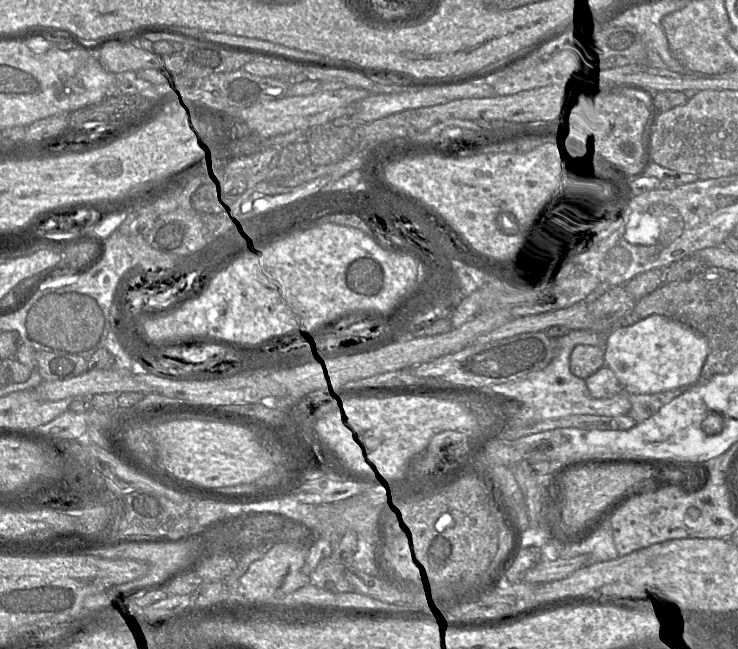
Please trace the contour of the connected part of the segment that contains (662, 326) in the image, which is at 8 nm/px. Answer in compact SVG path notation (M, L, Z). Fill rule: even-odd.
M652 314L631 325L610 330L605 336L604 353L605 365L614 372L624 389L633 394L654 394L698 383L709 355L709 343L694 329L666 316Z

